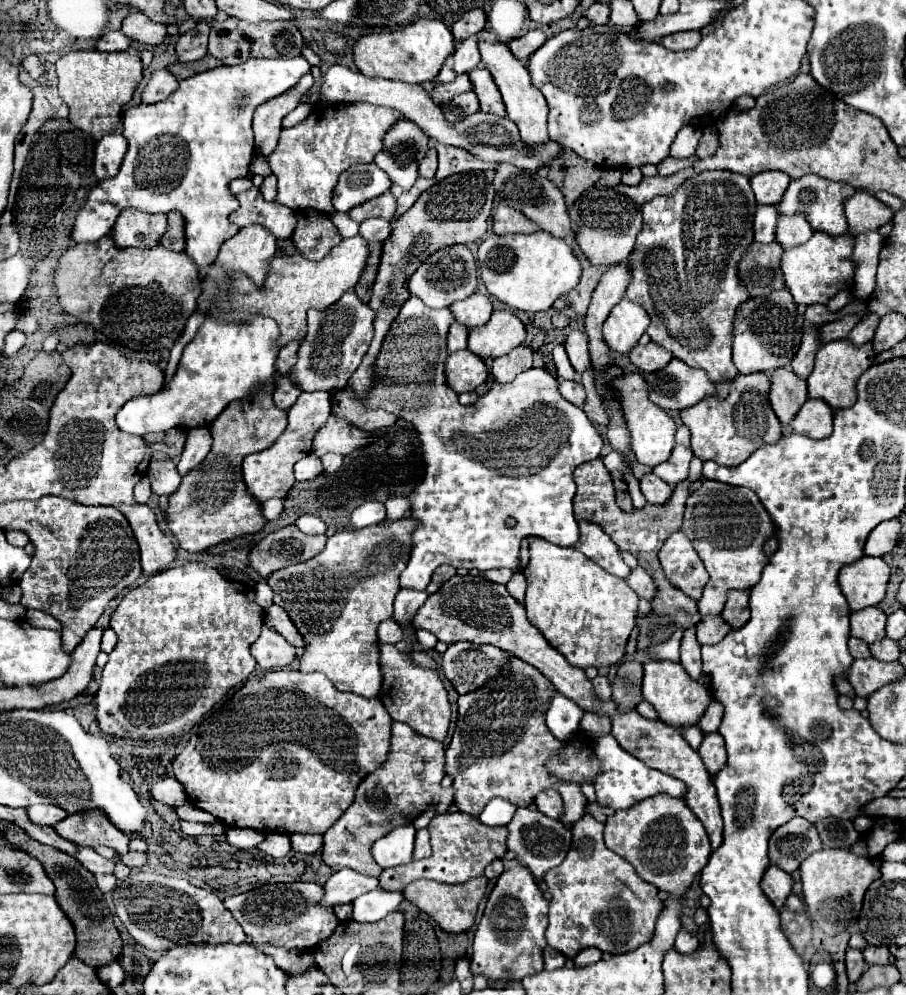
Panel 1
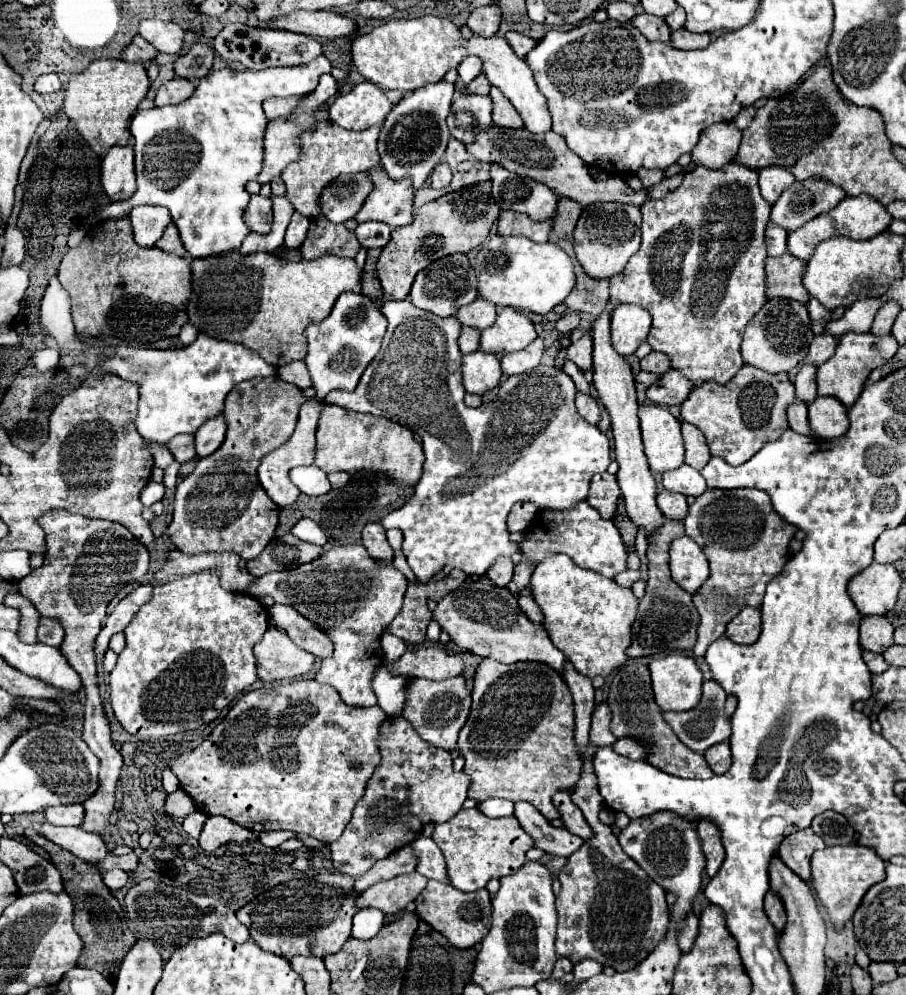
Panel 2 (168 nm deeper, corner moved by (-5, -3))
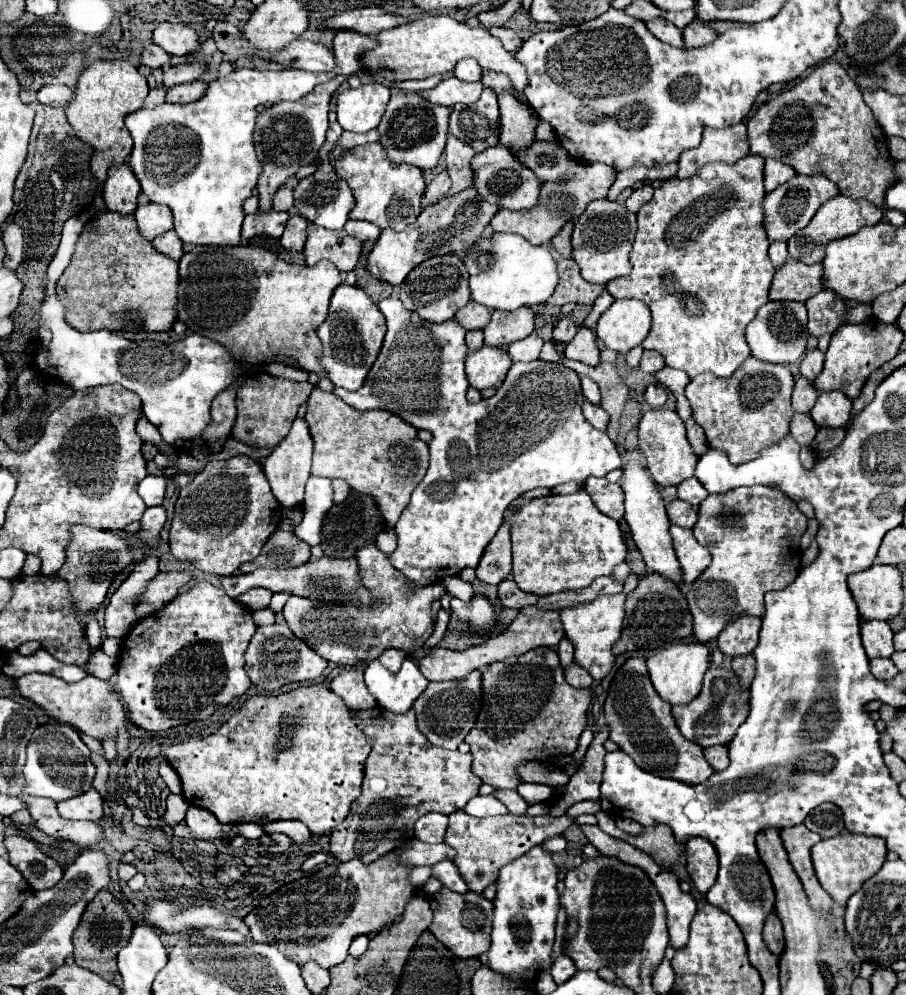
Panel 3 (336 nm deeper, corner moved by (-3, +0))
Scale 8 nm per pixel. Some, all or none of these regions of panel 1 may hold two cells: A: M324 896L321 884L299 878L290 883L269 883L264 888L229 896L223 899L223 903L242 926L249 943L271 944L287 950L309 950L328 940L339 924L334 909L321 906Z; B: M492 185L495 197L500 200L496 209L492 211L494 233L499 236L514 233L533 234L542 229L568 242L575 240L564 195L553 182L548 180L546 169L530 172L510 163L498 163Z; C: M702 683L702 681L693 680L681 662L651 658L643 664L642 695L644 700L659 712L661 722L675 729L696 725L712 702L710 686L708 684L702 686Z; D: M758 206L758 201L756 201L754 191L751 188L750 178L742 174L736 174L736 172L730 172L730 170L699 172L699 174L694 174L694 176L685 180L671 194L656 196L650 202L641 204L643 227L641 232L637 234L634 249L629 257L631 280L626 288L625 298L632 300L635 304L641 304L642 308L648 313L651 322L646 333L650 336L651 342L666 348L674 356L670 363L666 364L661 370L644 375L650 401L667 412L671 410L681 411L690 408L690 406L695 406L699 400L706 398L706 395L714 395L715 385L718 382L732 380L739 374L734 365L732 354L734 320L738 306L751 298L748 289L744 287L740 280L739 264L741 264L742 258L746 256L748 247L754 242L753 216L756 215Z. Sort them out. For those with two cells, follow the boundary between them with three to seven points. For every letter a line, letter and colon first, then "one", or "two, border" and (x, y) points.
A: one
B: two, border (500, 203), (503, 202), (521, 211), (539, 228)
C: one
D: two, border (674, 358), (682, 359), (691, 367), (700, 368), (714, 385)

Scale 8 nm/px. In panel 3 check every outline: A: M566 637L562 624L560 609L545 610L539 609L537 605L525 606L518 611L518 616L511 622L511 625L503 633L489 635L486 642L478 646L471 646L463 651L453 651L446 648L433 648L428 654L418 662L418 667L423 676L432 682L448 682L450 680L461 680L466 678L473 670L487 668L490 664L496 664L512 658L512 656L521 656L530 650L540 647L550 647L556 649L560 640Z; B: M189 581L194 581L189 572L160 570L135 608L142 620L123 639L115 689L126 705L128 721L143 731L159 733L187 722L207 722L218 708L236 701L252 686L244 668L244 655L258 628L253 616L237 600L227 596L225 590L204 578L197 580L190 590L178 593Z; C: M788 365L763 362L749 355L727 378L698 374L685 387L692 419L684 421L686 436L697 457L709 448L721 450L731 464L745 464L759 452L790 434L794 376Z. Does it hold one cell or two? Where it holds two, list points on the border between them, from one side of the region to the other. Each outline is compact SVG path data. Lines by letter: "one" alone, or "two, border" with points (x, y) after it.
A: one
B: two, border (178, 594), (160, 607), (142, 619)
C: two, border (692, 418), (704, 432), (709, 447)

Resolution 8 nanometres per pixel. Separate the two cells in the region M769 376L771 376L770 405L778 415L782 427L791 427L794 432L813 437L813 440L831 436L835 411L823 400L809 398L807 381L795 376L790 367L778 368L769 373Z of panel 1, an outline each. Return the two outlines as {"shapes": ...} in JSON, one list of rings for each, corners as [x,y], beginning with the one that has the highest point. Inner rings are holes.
{"shapes":[[[[790,367],[778,368],[769,373],[770,405],[778,415],[782,427],[789,427],[796,414],[808,400],[807,381],[795,376]]],[[[808,398],[789,427],[813,440],[828,438],[833,432],[835,411],[823,400]]]]}

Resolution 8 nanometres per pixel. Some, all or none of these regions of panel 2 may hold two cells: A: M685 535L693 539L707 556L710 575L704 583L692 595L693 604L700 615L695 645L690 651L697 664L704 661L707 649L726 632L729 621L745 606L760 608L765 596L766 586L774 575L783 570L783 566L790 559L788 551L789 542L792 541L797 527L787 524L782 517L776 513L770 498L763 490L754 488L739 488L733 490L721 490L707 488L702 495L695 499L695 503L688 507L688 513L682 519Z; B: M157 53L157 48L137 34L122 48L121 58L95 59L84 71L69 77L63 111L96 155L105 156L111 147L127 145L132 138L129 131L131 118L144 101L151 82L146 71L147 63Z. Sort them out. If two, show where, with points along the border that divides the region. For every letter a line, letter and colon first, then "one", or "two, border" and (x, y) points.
A: one
B: two, border (121, 58), (127, 61), (139, 61), (146, 64)

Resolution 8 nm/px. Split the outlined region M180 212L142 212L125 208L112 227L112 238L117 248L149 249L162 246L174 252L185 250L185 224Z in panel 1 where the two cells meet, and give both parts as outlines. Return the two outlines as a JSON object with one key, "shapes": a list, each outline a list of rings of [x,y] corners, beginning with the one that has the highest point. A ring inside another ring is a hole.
{"shapes":[[[[125,208],[120,212],[116,223],[112,227],[112,238],[117,248],[140,248],[149,249],[158,246],[160,238],[167,230],[167,213],[149,213],[142,212],[136,208]]],[[[170,211],[167,213],[167,230],[159,245],[174,252],[183,252],[185,250],[185,224],[181,218],[180,212]]]]}

